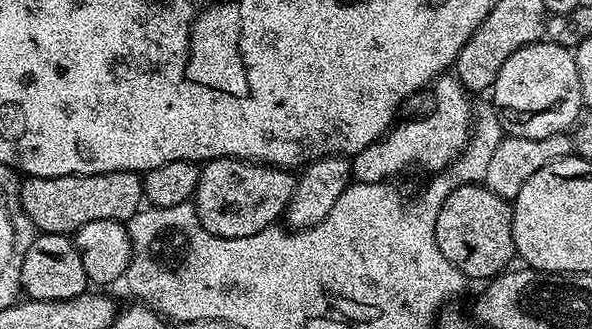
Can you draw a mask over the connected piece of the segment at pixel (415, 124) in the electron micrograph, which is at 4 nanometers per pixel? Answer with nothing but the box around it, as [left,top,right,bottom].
[350,73,473,184]

